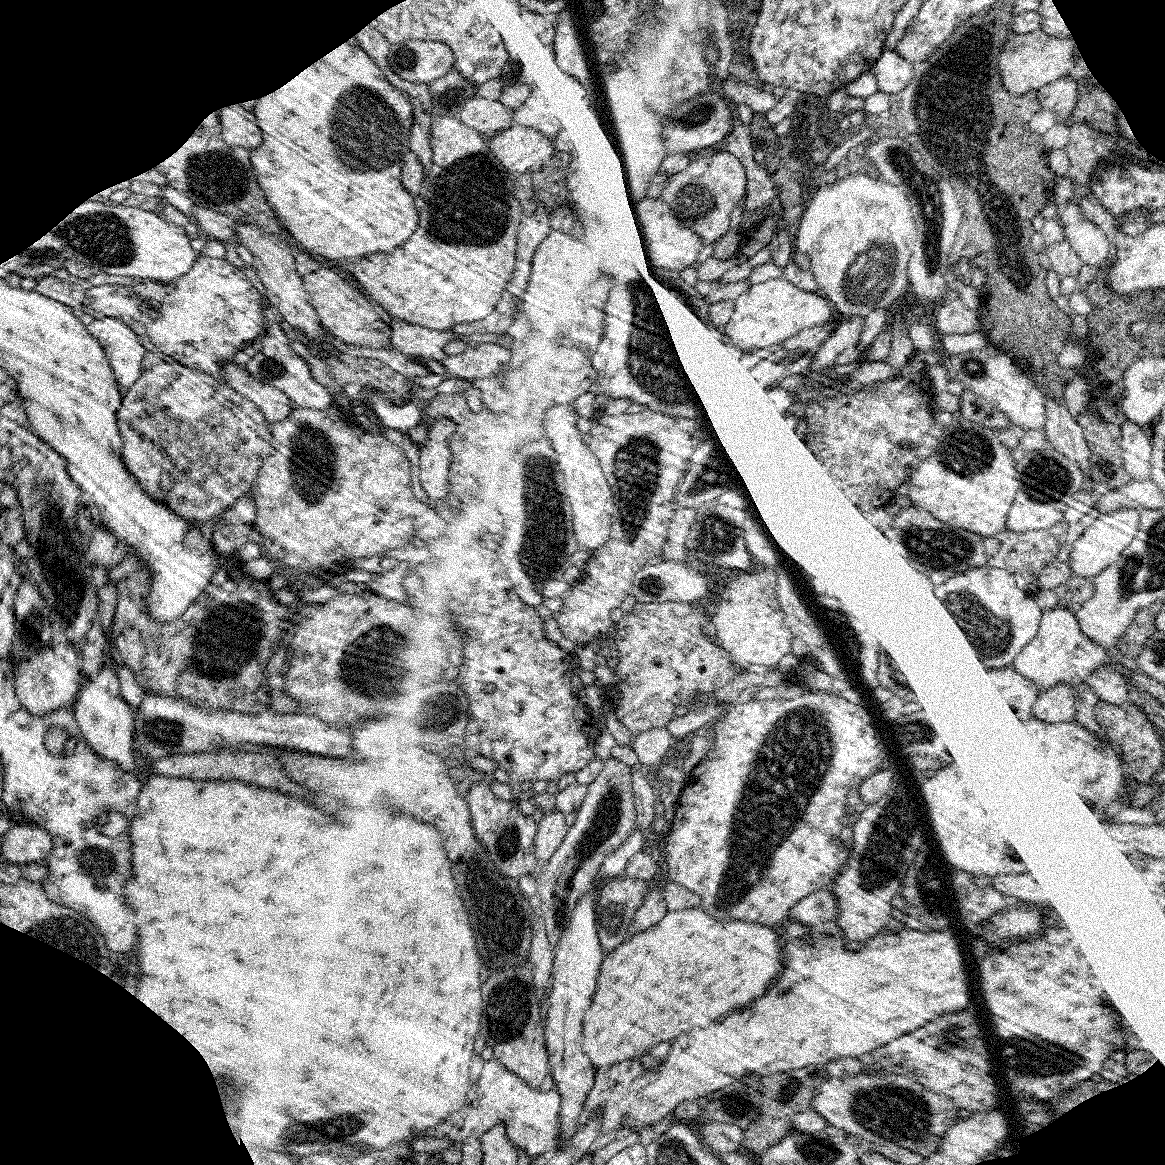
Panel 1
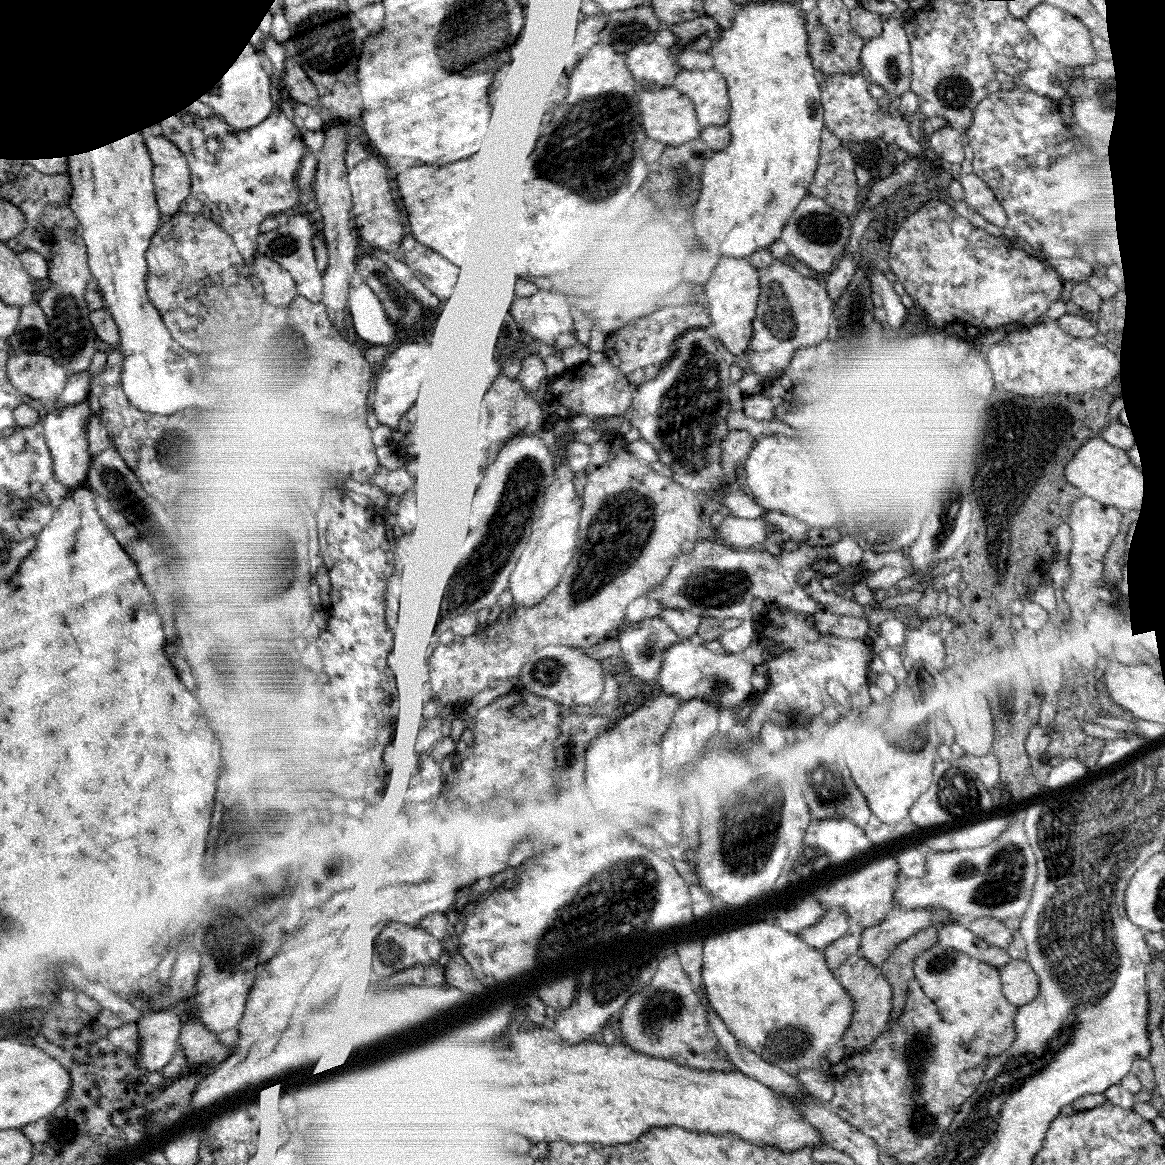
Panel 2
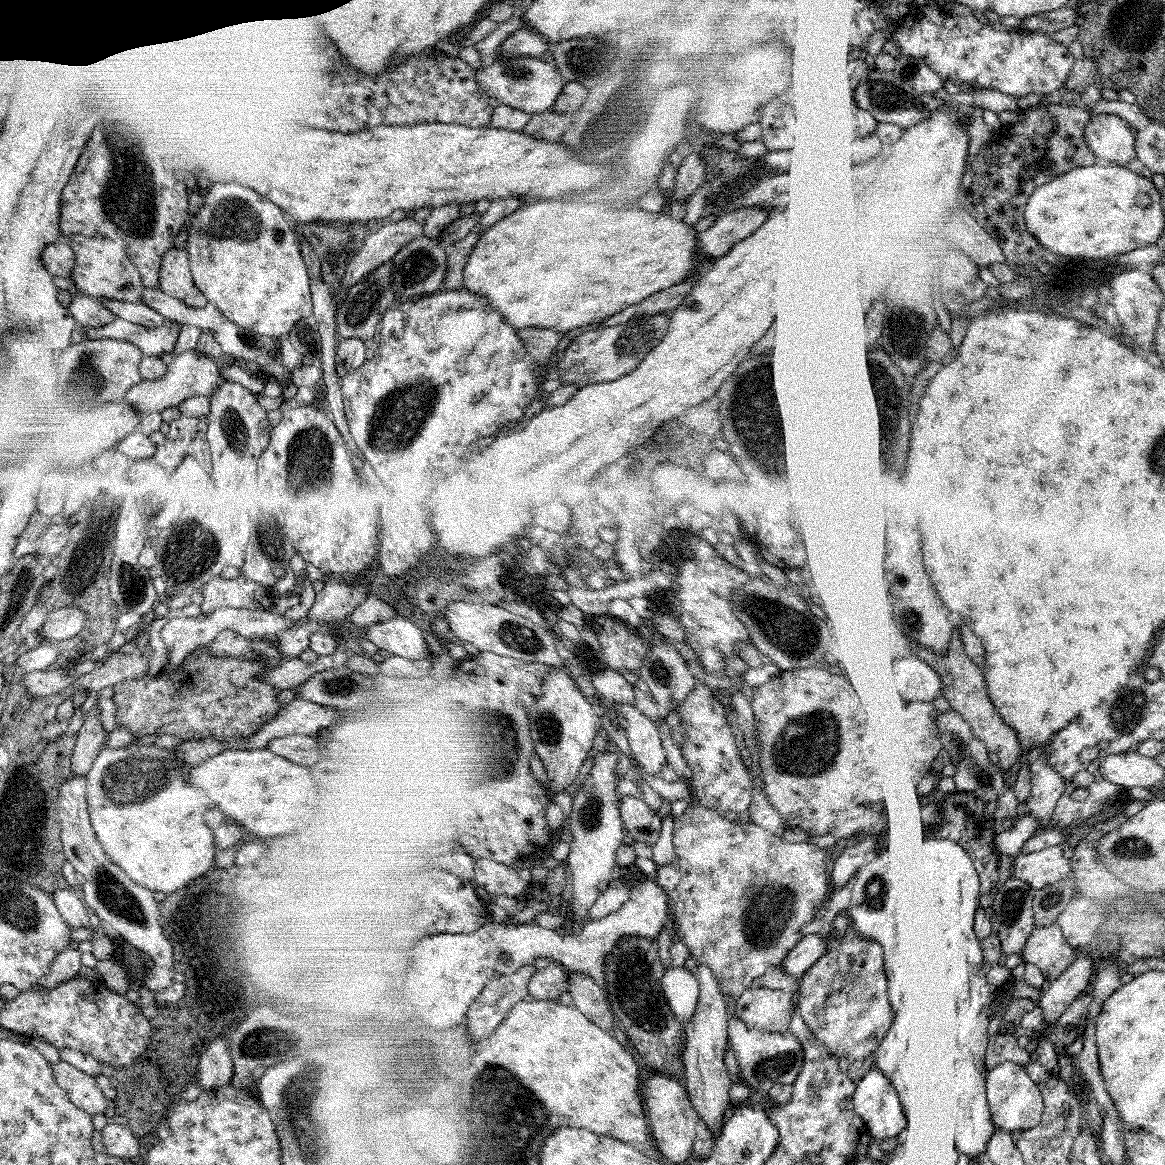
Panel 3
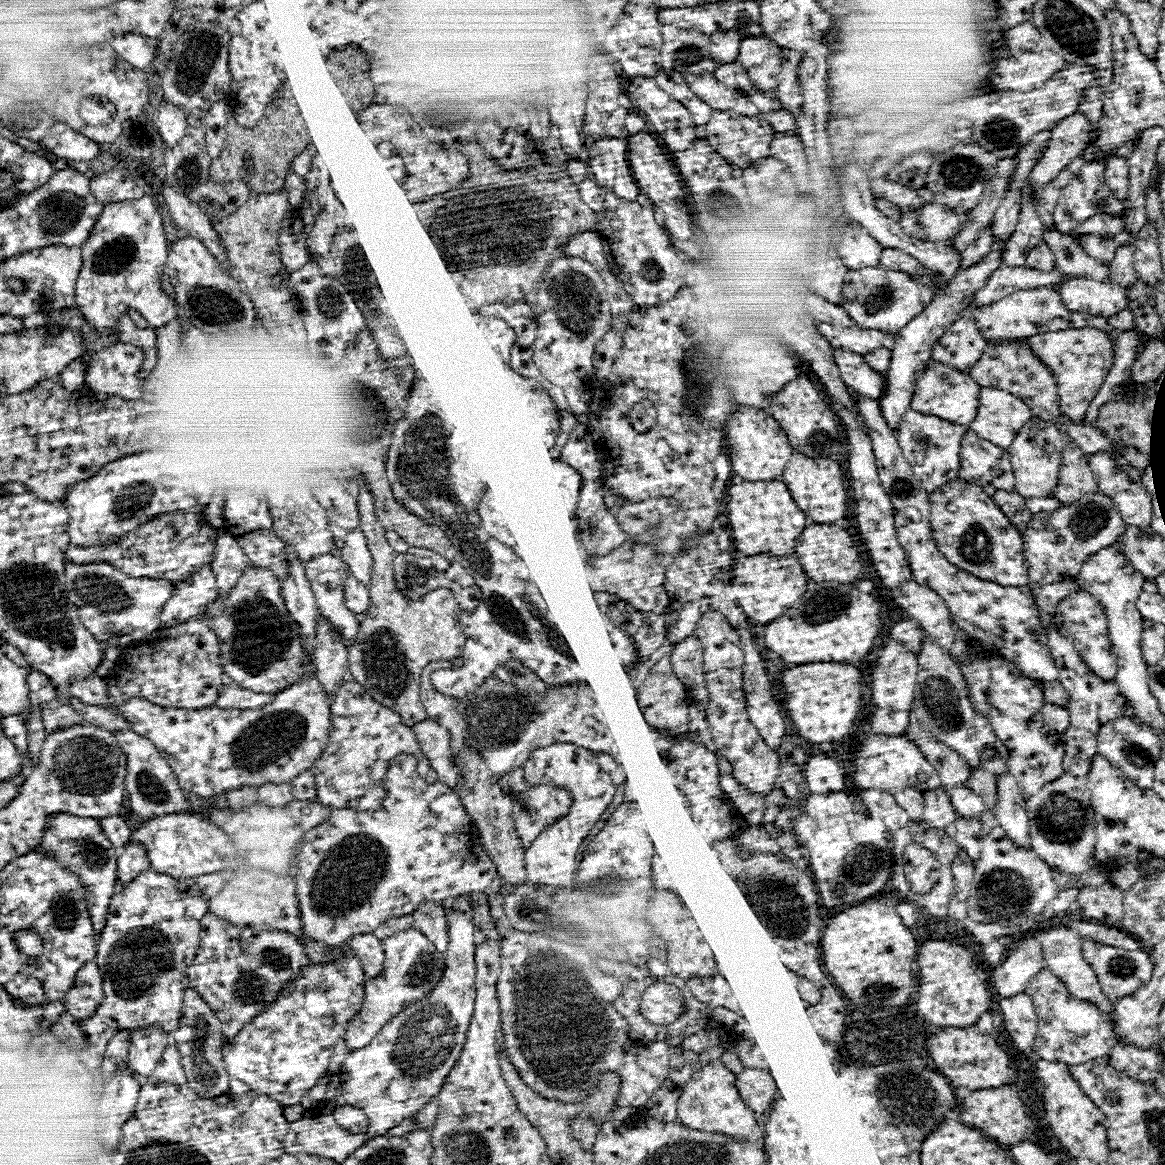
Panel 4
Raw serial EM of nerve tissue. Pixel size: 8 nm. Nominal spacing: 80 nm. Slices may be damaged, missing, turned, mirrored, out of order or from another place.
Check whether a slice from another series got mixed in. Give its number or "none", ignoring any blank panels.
4

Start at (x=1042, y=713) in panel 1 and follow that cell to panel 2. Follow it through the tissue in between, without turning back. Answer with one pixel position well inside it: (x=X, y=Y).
(x=835, y=923)

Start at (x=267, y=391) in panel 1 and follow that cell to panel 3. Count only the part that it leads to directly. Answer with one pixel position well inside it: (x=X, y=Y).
(x=775, y=1011)

